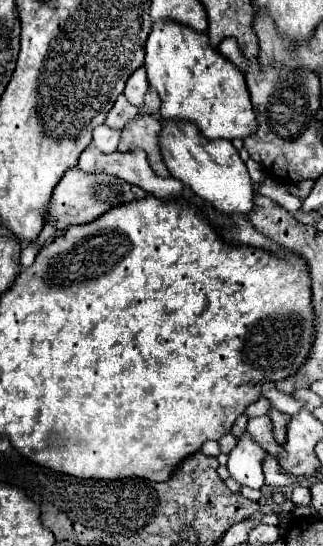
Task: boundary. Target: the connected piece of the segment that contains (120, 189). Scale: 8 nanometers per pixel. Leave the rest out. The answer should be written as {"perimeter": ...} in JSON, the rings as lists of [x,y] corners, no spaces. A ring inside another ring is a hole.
{"perimeter":[[[74,167],[74,169],[68,169],[64,173],[64,177],[60,179],[60,183],[56,185],[52,201],[48,205],[46,221],[56,221],[56,227],[64,231],[64,229],[68,229],[68,225],[80,225],[80,223],[96,221],[98,217],[102,217],[102,213],[106,213],[114,207],[126,205],[130,201],[144,199],[144,197],[146,197],[146,191],[142,191],[140,187],[130,185],[126,181],[120,181],[118,177],[104,175],[104,173],[90,175],[90,173],[84,173],[78,167]]]}

